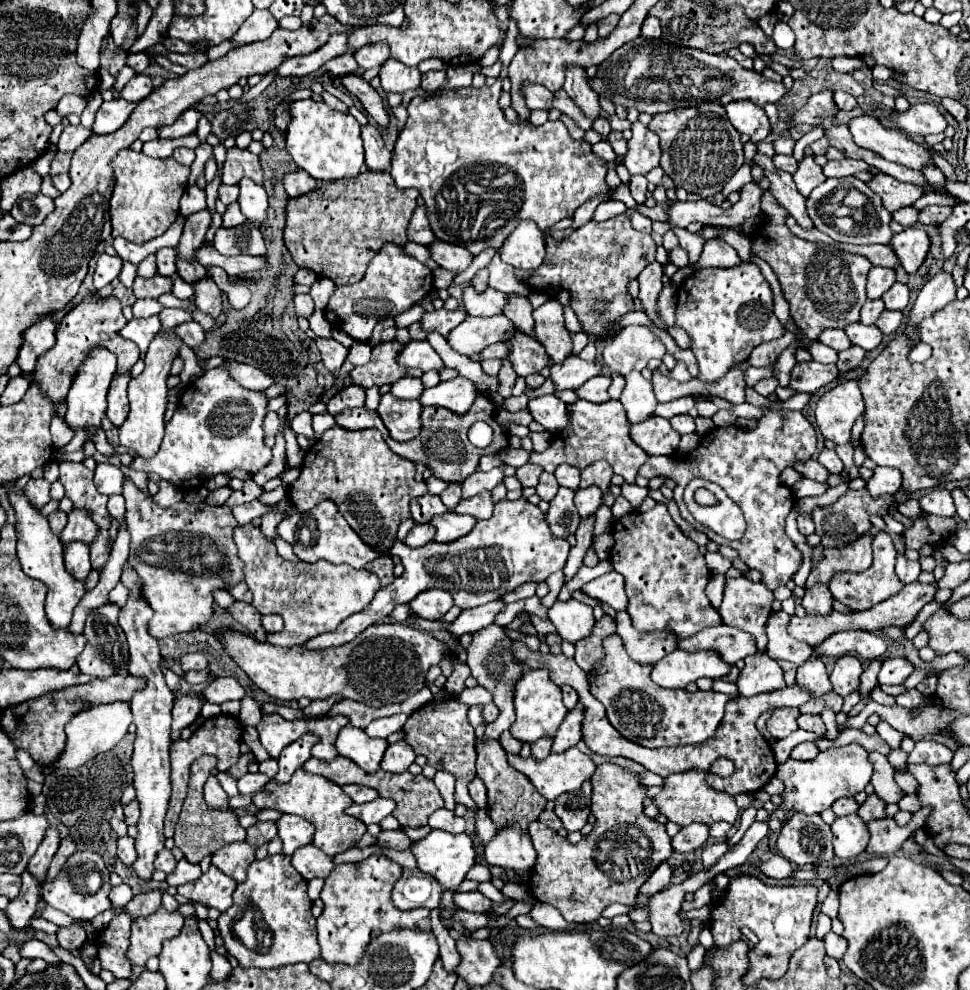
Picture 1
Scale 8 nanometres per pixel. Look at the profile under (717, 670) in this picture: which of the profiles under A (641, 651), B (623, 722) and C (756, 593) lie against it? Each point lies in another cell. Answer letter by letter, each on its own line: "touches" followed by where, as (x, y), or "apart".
A: touches (665, 655)
B: touches (662, 685)
C: apart

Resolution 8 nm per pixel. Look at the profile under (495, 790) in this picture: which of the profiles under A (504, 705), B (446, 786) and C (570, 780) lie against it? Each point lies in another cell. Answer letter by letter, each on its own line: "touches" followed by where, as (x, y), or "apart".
A: touches (487, 740)
B: apart
C: touches (527, 777)

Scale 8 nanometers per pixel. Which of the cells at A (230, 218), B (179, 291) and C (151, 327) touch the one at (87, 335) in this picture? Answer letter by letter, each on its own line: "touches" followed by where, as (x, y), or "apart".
A: apart
B: apart
C: touches (129, 339)

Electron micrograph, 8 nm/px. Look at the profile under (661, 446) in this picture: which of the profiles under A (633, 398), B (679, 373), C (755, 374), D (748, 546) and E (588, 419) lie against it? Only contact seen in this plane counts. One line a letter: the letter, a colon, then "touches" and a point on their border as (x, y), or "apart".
A: touches (643, 420)
B: apart
C: apart
D: touches (661, 455)
E: touches (636, 443)

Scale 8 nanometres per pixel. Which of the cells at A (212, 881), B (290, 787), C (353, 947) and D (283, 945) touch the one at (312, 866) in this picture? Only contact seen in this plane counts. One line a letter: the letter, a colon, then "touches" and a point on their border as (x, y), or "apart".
A: apart
B: touches (322, 850)
C: touches (330, 873)
D: touches (296, 870)

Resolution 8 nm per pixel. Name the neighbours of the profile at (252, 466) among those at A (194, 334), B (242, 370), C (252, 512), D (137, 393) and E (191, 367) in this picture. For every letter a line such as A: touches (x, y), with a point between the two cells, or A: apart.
A: apart
B: touches (239, 382)
C: apart
D: touches (160, 443)
E: touches (193, 380)

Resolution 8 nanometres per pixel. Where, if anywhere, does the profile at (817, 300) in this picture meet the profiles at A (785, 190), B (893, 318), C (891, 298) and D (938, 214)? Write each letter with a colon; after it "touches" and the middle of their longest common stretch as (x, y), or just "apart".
A: touches (779, 202)
B: apart
C: apart
D: apart

